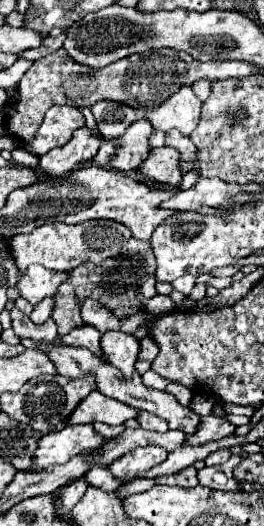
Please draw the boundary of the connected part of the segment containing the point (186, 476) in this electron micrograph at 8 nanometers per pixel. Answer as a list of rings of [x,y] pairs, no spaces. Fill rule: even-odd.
[[[189,466],[185,470],[181,470],[179,474],[173,474],[173,476],[161,476],[155,480],[157,484],[169,484],[169,486],[181,486],[181,488],[193,488],[197,486],[197,468],[195,466]]]

